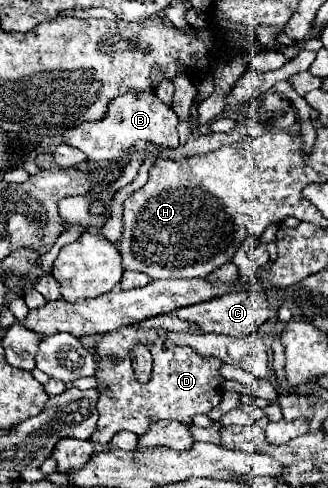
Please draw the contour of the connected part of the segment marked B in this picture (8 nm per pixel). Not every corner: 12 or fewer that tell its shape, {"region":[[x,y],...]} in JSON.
{"region":[[154,91],[124,93],[100,121],[64,131],[88,161],[138,141],[178,145],[178,115]]}

